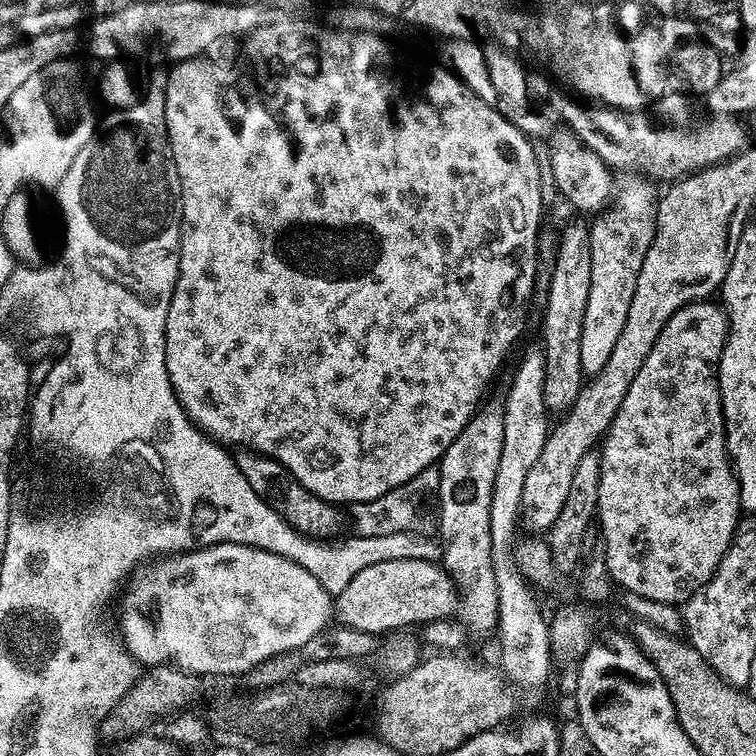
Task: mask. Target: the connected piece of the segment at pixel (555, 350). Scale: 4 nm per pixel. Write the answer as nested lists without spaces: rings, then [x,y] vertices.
[[[568,224],[556,244],[556,261],[554,272],[546,281],[544,300],[544,341],[542,347],[545,354],[545,381],[542,395],[549,413],[568,413],[578,398],[580,389],[586,383],[582,370],[582,322],[586,318],[586,302],[590,302],[590,228],[585,224]]]

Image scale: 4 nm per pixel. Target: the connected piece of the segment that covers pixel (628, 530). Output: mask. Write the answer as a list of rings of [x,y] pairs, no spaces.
[[[693,302],[682,306],[662,326],[662,334],[658,334],[658,342],[654,342],[654,350],[642,362],[642,370],[630,382],[630,390],[626,390],[626,398],[622,398],[622,406],[618,406],[618,414],[608,428],[608,434],[603,439],[600,457],[602,458],[602,478],[598,482],[598,506],[596,520],[599,535],[605,550],[605,562],[611,579],[624,587],[625,593],[638,594],[642,600],[666,602],[677,606],[692,597],[693,592],[707,584],[708,579],[716,573],[720,559],[736,539],[736,527],[742,519],[740,507],[740,484],[736,480],[734,465],[728,458],[728,442],[724,434],[724,407],[720,397],[720,377],[718,365],[724,343],[728,337],[728,318],[725,309],[719,303]]]

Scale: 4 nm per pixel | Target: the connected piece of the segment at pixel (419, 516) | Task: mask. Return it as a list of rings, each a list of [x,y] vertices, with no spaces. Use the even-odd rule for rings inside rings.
[[[439,465],[426,467],[408,483],[387,491],[370,502],[351,505],[353,533],[360,537],[382,537],[383,535],[417,532],[419,536],[435,537],[439,533],[439,509],[435,496],[441,488]]]

